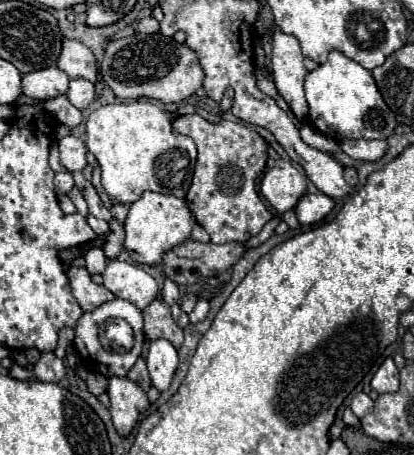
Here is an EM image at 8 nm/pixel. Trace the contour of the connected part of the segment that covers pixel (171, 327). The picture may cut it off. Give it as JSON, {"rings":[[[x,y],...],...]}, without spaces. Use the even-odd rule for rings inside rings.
{"rings":[[[155,298],[143,312],[145,336],[149,340],[167,338],[175,348],[183,344],[183,330],[171,316],[171,302],[167,298]]]}

